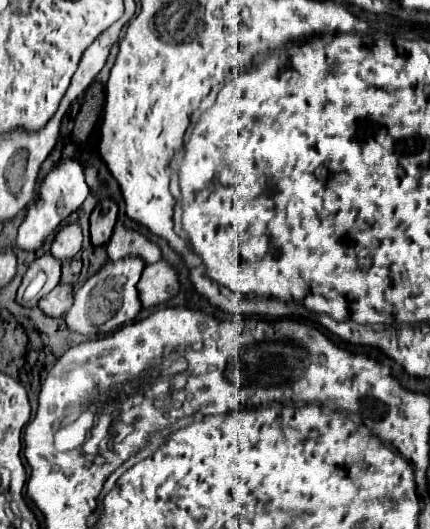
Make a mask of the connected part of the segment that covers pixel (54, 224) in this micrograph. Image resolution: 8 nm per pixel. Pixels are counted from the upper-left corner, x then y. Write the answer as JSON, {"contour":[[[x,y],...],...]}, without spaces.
{"contour":[[[62,158],[58,164],[46,174],[38,188],[38,196],[26,208],[26,216],[18,228],[16,246],[22,250],[38,250],[44,244],[44,238],[58,228],[58,224],[74,210],[78,210],[88,196],[88,184],[84,182],[84,168],[74,158]]]}

